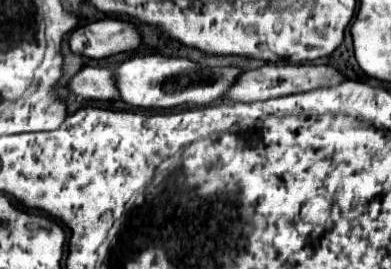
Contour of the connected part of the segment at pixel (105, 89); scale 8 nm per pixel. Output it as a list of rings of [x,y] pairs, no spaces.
[[[86,67],[78,71],[68,81],[68,91],[82,99],[116,99],[116,85],[112,81],[112,71]]]

